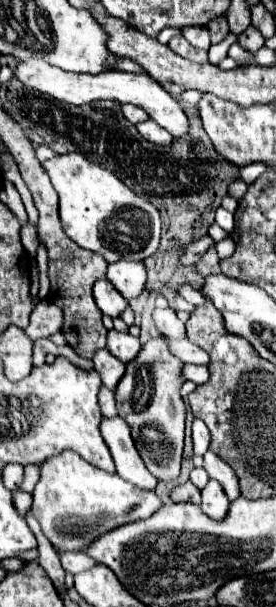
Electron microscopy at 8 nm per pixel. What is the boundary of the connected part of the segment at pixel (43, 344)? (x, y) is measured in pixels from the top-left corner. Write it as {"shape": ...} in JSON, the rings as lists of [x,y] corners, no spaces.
{"shape":[[[37,339],[37,341],[33,343],[33,365],[43,365],[47,353],[63,355],[63,357],[67,357],[69,361],[73,361],[73,363],[77,363],[77,365],[81,365],[81,367],[93,367],[89,359],[81,359],[79,355],[75,355],[75,351],[67,351],[65,345],[63,345],[63,347],[57,347],[57,345],[51,343],[49,339]]]}

